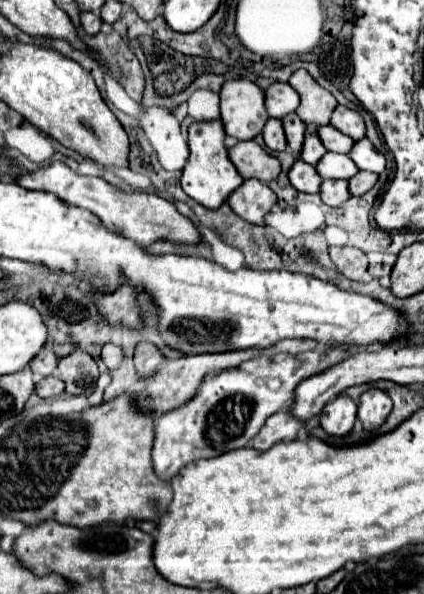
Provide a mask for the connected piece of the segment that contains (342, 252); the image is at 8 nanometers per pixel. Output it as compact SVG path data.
M332 246L330 258L340 270L340 274L344 274L350 280L360 280L368 268L366 254L352 246Z

